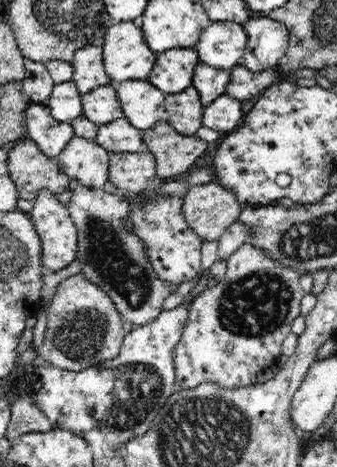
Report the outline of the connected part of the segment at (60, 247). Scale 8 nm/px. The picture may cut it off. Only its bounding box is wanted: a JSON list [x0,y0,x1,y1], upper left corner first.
[28,189,78,272]

